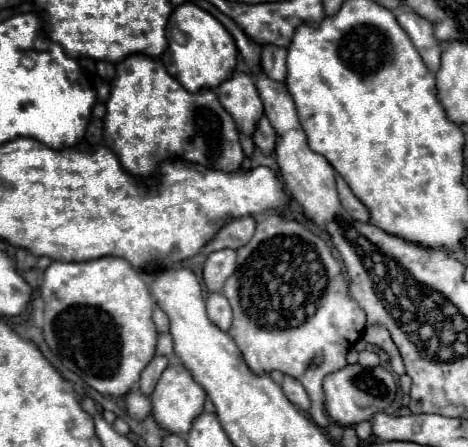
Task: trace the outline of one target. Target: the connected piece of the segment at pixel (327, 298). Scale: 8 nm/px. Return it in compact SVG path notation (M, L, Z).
M276 213L260 221L256 225L254 237L236 253L238 267L234 275L230 275L224 283L224 295L228 297L234 311L234 323L228 329L230 337L236 341L246 365L254 375L270 375L272 371L282 371L284 375L298 379L302 385L312 385L312 417L316 411L322 413L322 379L328 373L346 367L346 353L360 339L366 327L364 311L354 299L348 297L348 283L338 261L318 235L300 223Z

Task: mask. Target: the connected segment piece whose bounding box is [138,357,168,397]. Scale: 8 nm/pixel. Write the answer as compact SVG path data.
M154 357L154 359L148 363L148 367L142 371L142 377L140 377L140 381L138 381L138 391L140 391L142 395L146 395L146 397L152 395L152 391L154 391L156 383L158 383L162 371L166 369L166 365L168 365L168 359L166 359L166 357Z

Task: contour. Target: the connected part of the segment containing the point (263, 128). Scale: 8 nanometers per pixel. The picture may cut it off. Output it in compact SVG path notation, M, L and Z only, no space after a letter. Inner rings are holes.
M262 117L262 119L258 121L258 127L256 127L256 131L254 131L252 137L254 137L256 147L258 147L264 155L270 155L270 153L274 151L274 147L276 147L276 131L272 129L272 125L268 123L266 117Z

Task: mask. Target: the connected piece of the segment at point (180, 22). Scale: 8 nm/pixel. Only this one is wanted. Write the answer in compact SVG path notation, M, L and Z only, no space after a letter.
M182 3L174 9L170 23L168 23L168 49L162 55L164 63L166 63L166 71L182 85L188 87L188 91L204 91L204 87L208 87L208 91L214 91L216 87L220 87L220 83L224 83L224 79L228 79L228 75L234 75L236 69L236 43L232 39L232 35L224 29L224 25L214 19L210 13L202 11L200 7L196 7L194 3Z

